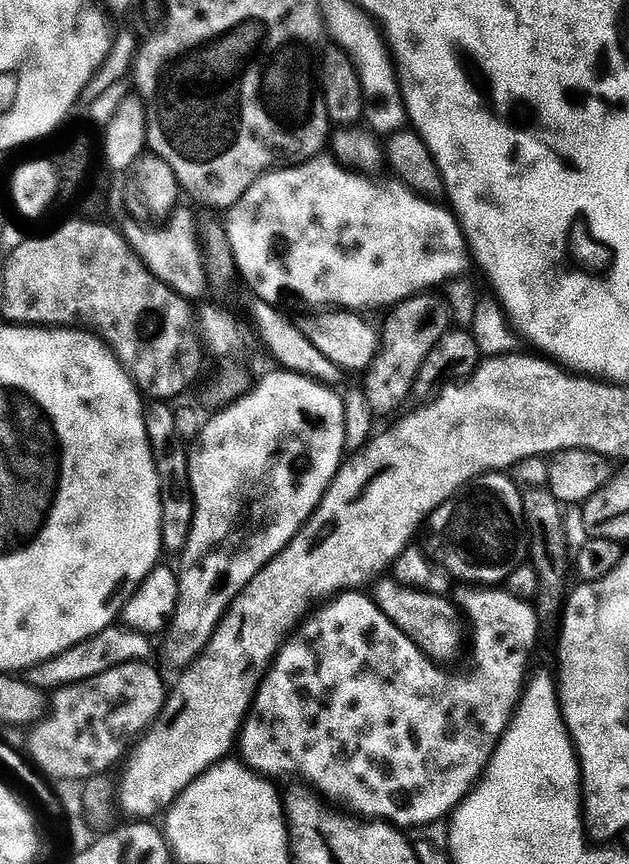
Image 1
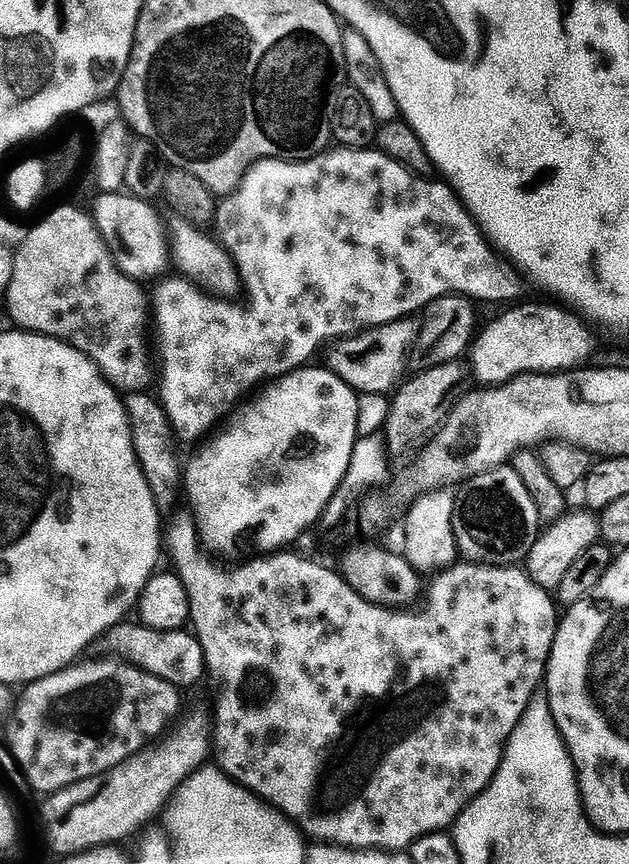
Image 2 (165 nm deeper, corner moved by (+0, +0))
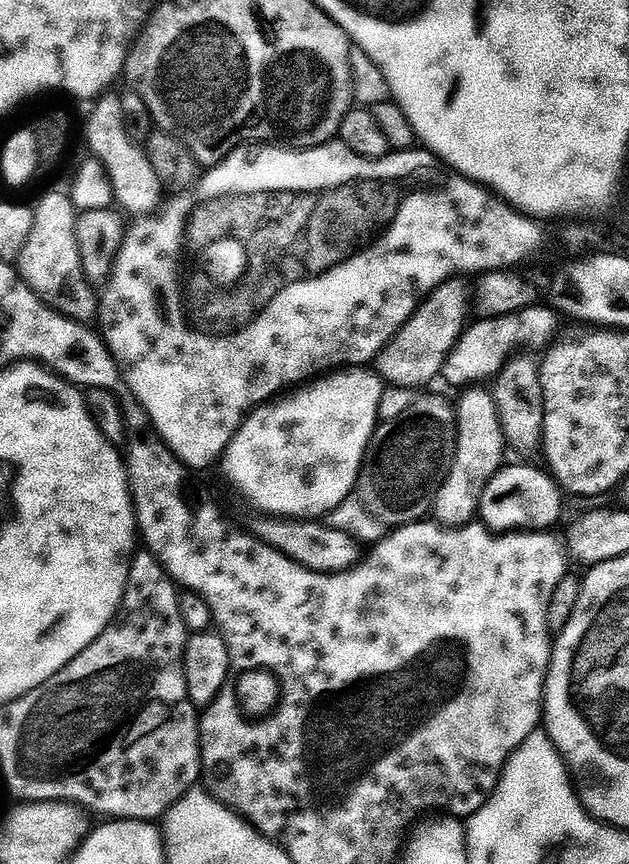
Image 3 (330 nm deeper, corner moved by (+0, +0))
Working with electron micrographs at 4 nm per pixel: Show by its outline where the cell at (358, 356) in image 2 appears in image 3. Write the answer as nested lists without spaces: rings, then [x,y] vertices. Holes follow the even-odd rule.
[[[452,282],[439,285],[376,357],[374,368],[385,385],[420,390],[423,384],[430,383],[435,376],[439,377],[443,373],[444,363],[465,331],[464,319],[468,316],[468,308],[470,312],[469,289],[467,292],[454,285]]]

